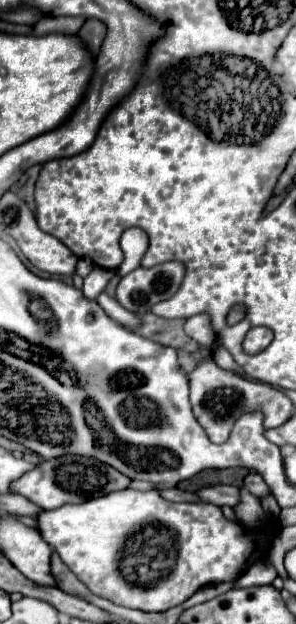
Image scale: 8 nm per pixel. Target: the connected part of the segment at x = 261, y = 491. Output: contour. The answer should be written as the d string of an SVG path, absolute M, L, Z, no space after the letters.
M251 472L247 478L245 478L245 490L257 498L263 498L263 496L270 494L270 489L265 483L265 480L257 474L257 472Z

